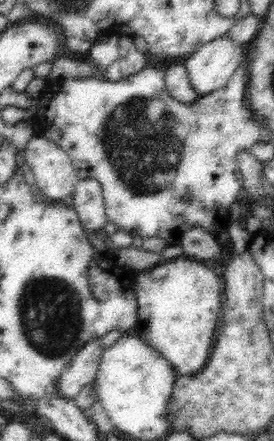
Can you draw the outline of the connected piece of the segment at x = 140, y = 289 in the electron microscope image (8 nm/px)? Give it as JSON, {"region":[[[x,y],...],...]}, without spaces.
{"region":[[[174,257],[136,273],[133,293],[137,300],[137,325],[134,333],[168,360],[176,376],[196,374],[196,370],[206,364],[216,336],[214,330],[217,330],[222,320],[223,287],[222,278],[214,270],[204,265],[204,262],[188,257]]]}

